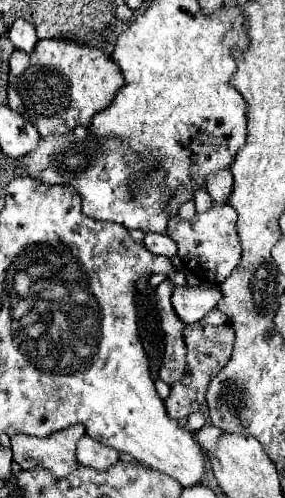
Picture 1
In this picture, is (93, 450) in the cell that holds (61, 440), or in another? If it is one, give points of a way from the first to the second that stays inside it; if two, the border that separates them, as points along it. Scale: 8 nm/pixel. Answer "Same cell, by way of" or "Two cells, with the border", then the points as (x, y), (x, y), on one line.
Two cells, with the border (79, 464), (76, 455), (77, 444), (78, 441), (86, 434)

